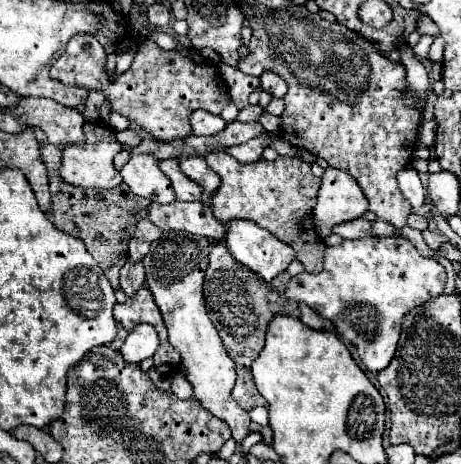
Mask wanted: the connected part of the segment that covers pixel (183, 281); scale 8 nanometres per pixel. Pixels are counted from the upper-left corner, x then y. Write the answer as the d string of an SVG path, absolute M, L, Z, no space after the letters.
M168 232L164 238L152 242L150 252L146 254L146 286L154 296L154 302L162 314L162 320L168 328L168 342L180 352L182 366L186 370L186 380L192 384L194 398L216 418L224 420L232 430L232 440L242 444L248 436L250 416L242 410L232 398L232 388L236 380L236 368L232 358L226 354L226 348L214 328L202 296L204 270L208 268L210 242L188 232Z

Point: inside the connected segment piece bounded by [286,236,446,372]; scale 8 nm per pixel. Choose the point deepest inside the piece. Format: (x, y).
(367, 286)

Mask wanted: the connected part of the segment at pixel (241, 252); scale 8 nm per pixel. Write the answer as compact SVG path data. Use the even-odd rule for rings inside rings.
M232 220L228 222L228 234L226 234L226 246L230 250L230 254L244 266L248 266L252 272L256 272L260 278L264 278L266 282L274 280L280 272L284 272L288 268L288 264L294 260L294 250L284 244L282 240L278 240L274 234L270 234L268 230L256 226L250 220Z

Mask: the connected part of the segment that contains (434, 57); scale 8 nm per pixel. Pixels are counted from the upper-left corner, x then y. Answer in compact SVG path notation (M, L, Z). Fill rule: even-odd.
M441 36L436 37L436 40L433 41L430 47L430 59L433 62L441 63L443 61L444 46L444 39Z

